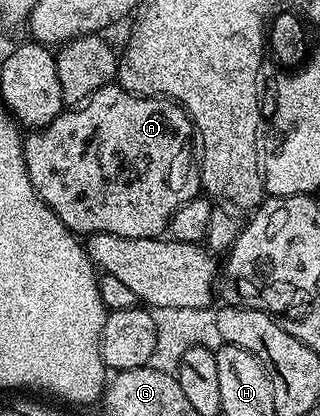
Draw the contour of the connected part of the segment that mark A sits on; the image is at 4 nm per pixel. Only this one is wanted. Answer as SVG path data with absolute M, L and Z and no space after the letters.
M112 84L102 86L83 104L73 107L71 110L62 111L45 128L29 131L23 137L24 161L28 177L34 190L46 202L46 206L50 206L50 210L54 210L54 214L58 214L58 218L70 231L81 237L87 238L94 234L118 234L122 238L160 238L168 232L168 224L178 210L178 206L190 202L202 192L198 152L194 147L194 125L188 117L187 111L181 108L179 103L155 96L133 96L132 93L123 90L117 91L117 96L112 97L113 90Z

